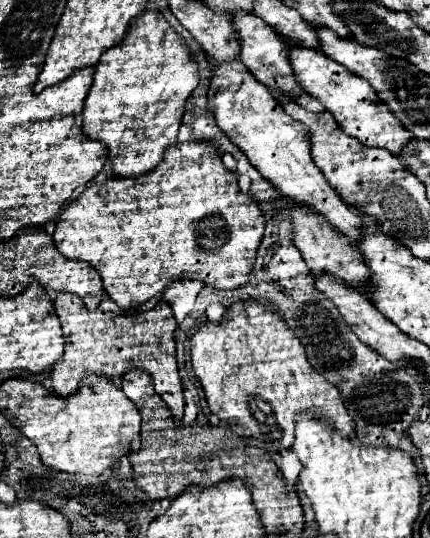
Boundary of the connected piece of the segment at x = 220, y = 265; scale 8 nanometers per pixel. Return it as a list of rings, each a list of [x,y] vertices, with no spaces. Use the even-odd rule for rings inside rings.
[[[190,139],[167,148],[163,160],[147,174],[133,180],[109,178],[101,186],[89,186],[77,200],[57,218],[53,234],[55,246],[71,260],[83,260],[95,266],[103,278],[109,298],[123,310],[145,304],[163,292],[171,282],[181,278],[199,278],[207,286],[227,290],[245,284],[243,276],[251,274],[255,254],[263,236],[255,236],[253,218],[249,218],[249,204],[253,202],[239,194],[237,174],[223,166],[221,154],[204,140]],[[247,206],[247,220],[241,212]]]

